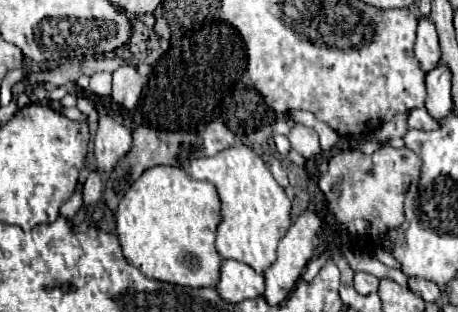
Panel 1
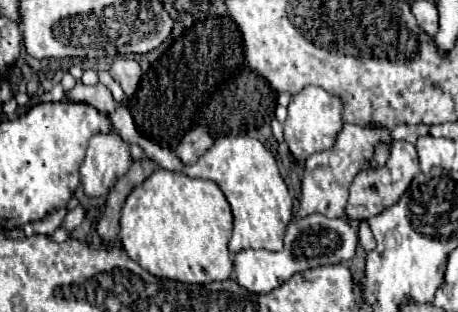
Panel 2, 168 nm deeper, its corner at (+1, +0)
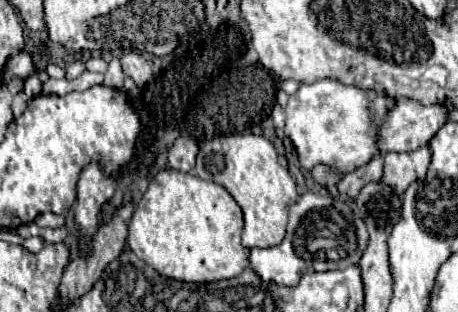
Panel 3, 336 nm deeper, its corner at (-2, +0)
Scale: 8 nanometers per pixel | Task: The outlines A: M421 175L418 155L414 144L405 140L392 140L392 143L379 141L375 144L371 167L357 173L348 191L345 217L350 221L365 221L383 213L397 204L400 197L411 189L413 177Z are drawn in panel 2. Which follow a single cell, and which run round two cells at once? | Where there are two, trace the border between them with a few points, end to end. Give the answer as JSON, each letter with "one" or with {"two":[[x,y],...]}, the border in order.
{"A":{"two":[[390,144],[386,161],[378,167],[371,167]]}}

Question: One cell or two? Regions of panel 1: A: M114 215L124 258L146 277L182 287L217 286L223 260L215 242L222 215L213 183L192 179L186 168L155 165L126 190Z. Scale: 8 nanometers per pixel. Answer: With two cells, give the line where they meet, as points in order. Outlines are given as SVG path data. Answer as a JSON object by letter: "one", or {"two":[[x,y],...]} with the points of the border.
{"A":"one"}

